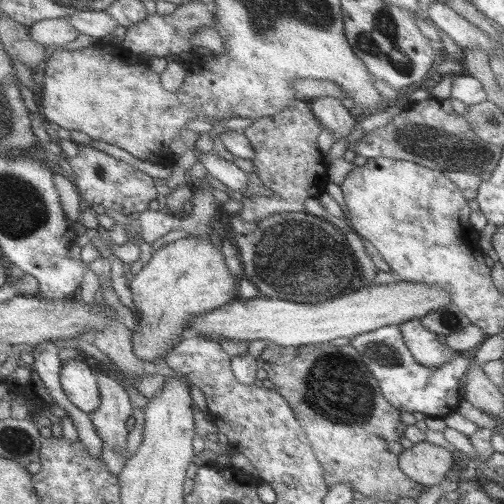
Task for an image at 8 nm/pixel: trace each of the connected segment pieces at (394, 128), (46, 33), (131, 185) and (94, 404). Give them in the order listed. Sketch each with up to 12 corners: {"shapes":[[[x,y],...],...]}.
{"shapes":[[[442,100],[411,103],[355,147],[446,174],[492,173],[501,148]],[[67,18],[31,27],[46,46],[68,46],[81,34]],[[91,146],[71,158],[89,206],[128,216],[160,198],[156,179]],[[83,357],[64,365],[69,399],[92,414],[103,405],[101,382]]]}

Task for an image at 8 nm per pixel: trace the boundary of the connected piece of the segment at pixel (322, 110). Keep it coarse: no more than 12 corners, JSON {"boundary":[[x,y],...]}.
{"boundary":[[325,96],[310,102],[318,120],[347,139],[358,126],[340,99]]}

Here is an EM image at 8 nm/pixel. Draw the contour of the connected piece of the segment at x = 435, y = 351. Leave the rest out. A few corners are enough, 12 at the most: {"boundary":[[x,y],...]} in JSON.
{"boundary":[[423,319],[401,327],[410,350],[426,366],[441,367],[460,353]]}

